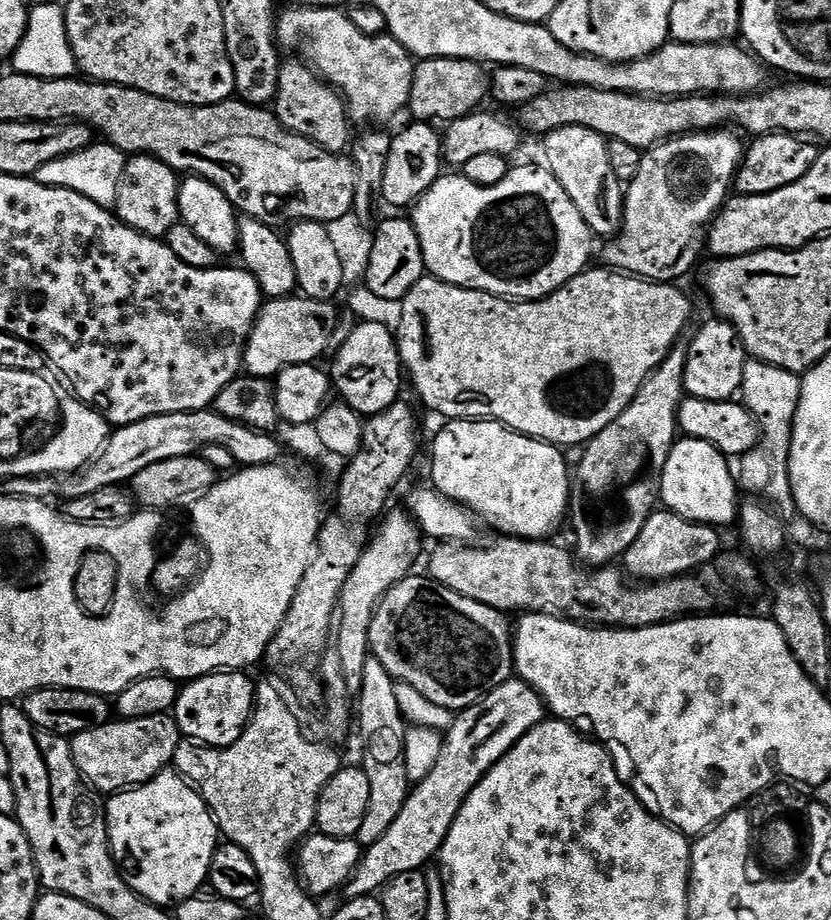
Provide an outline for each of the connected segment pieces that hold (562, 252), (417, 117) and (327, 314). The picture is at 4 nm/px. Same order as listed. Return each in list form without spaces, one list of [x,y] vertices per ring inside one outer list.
[[[524,164],[521,168],[513,167],[498,186],[485,188],[470,182],[462,174],[442,174],[434,186],[411,205],[410,219],[422,242],[424,267],[435,279],[516,302],[543,300],[593,263],[592,227],[582,218],[570,194],[562,190],[556,175],[544,166],[535,168],[532,164]]]
[[[434,58],[417,63],[412,93],[408,99],[407,111],[412,112],[411,119],[416,122],[451,122],[469,116],[477,111],[490,92],[490,76],[481,65],[473,60],[455,60],[454,58]]]
[[[303,294],[269,299],[256,315],[256,325],[244,346],[247,375],[274,378],[284,368],[319,361],[319,356],[325,355],[330,334],[336,326],[336,306],[326,300],[312,300]]]

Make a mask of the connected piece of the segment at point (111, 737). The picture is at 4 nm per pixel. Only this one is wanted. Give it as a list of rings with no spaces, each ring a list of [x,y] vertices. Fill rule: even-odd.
[[[172,714],[138,718],[137,720],[113,719],[111,722],[82,730],[82,734],[71,737],[72,757],[78,766],[80,775],[88,781],[97,793],[115,794],[153,780],[157,774],[165,771],[175,761],[176,751],[182,737],[176,717]]]

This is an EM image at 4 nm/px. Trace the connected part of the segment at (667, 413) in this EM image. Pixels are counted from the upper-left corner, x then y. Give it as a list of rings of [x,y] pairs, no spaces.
[[[681,338],[668,352],[668,356],[642,382],[638,394],[602,430],[593,440],[589,440],[583,449],[579,464],[574,468],[572,494],[570,497],[570,524],[576,535],[574,555],[585,566],[608,566],[619,561],[627,548],[634,546],[634,538],[642,534],[642,526],[646,526],[646,518],[650,518],[658,504],[660,475],[666,466],[666,458],[670,458],[670,450],[678,439],[678,415],[680,401],[684,399],[684,375],[686,374],[686,358],[688,357],[688,340]]]

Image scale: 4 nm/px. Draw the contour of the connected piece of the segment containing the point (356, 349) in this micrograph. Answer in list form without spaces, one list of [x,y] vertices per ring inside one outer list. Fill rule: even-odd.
[[[368,320],[357,323],[355,330],[350,334],[350,338],[346,341],[346,346],[342,346],[342,350],[338,350],[338,354],[331,361],[330,380],[340,391],[339,399],[343,403],[349,404],[361,416],[367,418],[378,414],[382,410],[386,410],[397,400],[401,399],[400,392],[400,372],[402,376],[402,365],[400,363],[400,352],[396,349],[396,338],[391,327],[387,328],[384,324],[379,324],[376,320]]]

